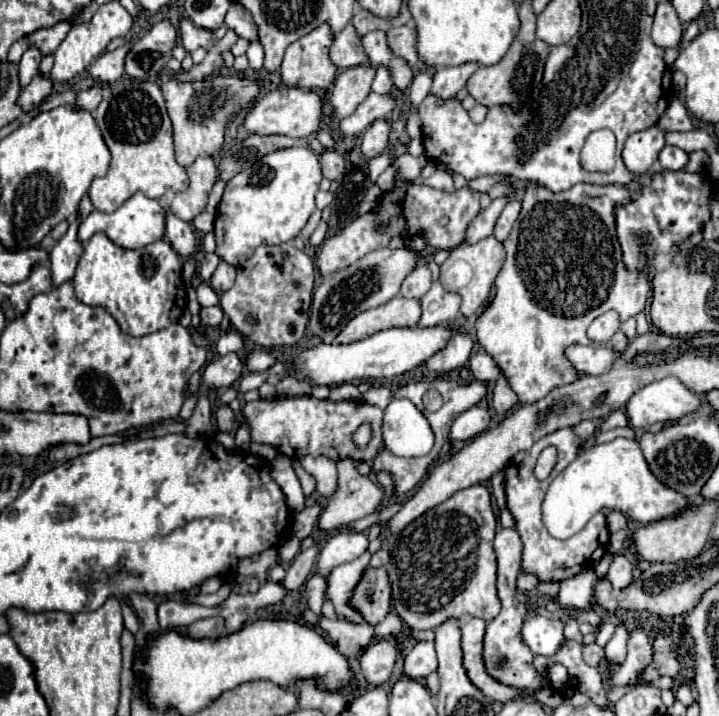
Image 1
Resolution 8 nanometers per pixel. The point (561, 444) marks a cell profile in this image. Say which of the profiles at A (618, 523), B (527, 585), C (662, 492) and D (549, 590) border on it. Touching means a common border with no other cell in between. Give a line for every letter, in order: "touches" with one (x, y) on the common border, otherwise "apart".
A: touches (606, 524)
B: touches (532, 572)
C: touches (543, 501)
D: touches (549, 580)

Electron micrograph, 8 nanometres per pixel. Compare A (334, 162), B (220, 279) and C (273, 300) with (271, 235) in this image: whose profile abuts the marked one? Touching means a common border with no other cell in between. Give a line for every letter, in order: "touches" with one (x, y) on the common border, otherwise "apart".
A: touches (320, 168)
B: touches (229, 262)
C: touches (263, 244)

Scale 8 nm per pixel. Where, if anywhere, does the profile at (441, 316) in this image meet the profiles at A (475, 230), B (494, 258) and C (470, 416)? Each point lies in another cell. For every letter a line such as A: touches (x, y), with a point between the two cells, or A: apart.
A: apart
B: touches (453, 292)
C: apart

